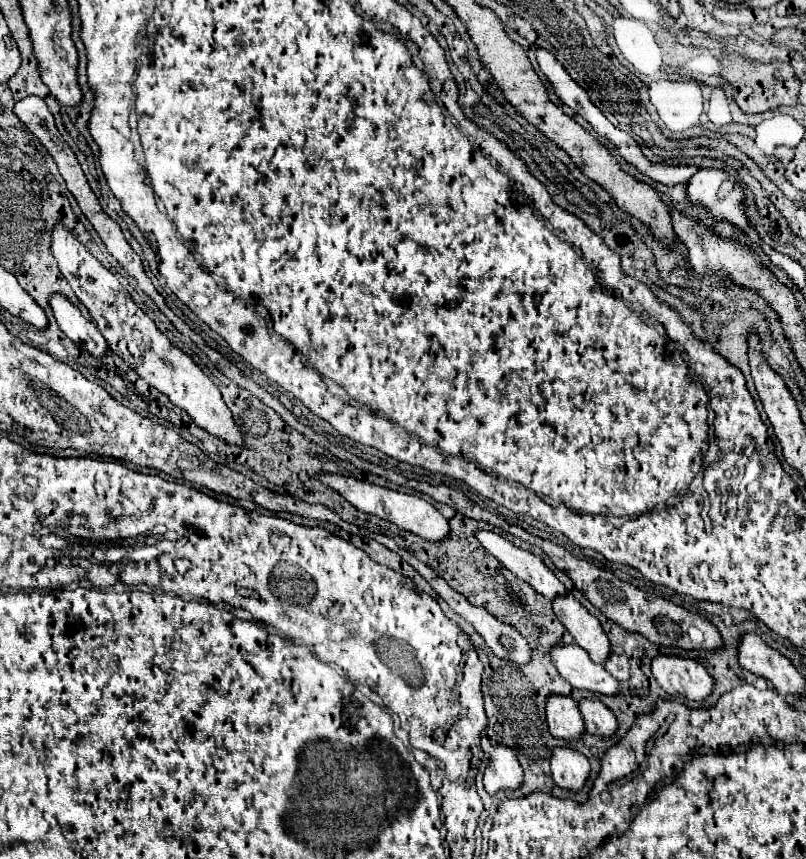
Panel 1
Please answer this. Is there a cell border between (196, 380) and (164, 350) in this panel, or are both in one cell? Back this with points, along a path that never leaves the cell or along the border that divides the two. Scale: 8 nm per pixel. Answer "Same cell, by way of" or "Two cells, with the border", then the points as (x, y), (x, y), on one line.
Same cell, by way of (182, 364)

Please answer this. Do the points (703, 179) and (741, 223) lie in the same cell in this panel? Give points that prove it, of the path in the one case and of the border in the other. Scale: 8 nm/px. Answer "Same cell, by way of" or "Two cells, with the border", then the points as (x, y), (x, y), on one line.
Same cell, by way of (720, 207)

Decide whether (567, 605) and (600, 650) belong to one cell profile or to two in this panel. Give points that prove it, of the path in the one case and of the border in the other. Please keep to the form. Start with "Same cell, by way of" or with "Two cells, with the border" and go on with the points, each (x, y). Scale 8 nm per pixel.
Same cell, by way of (580, 628)

